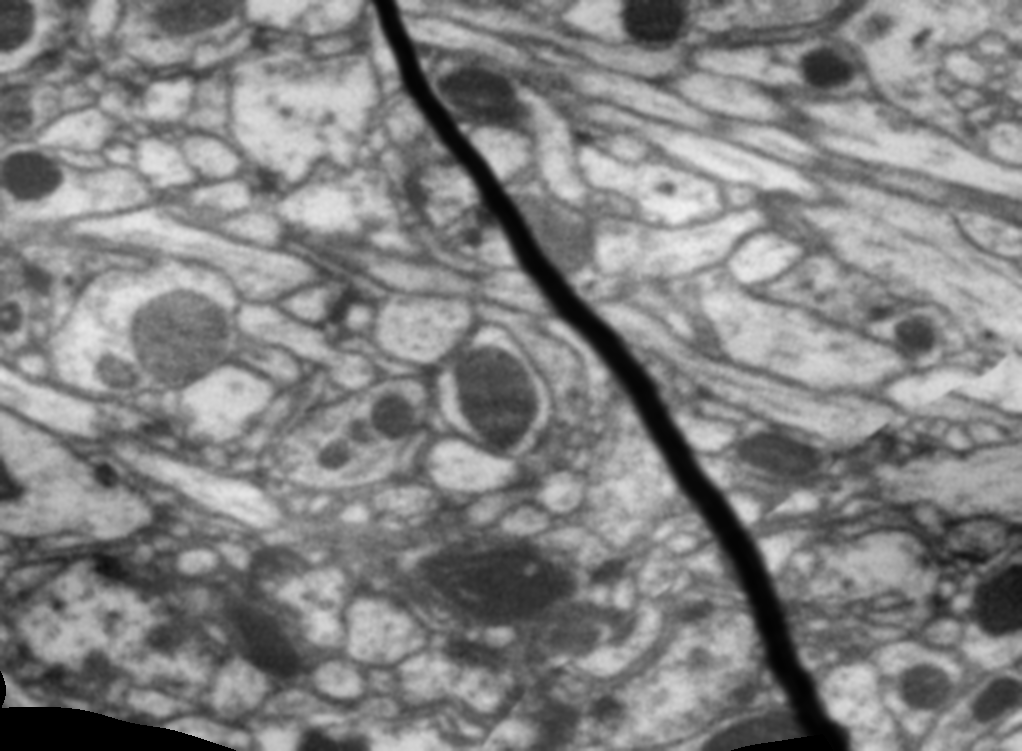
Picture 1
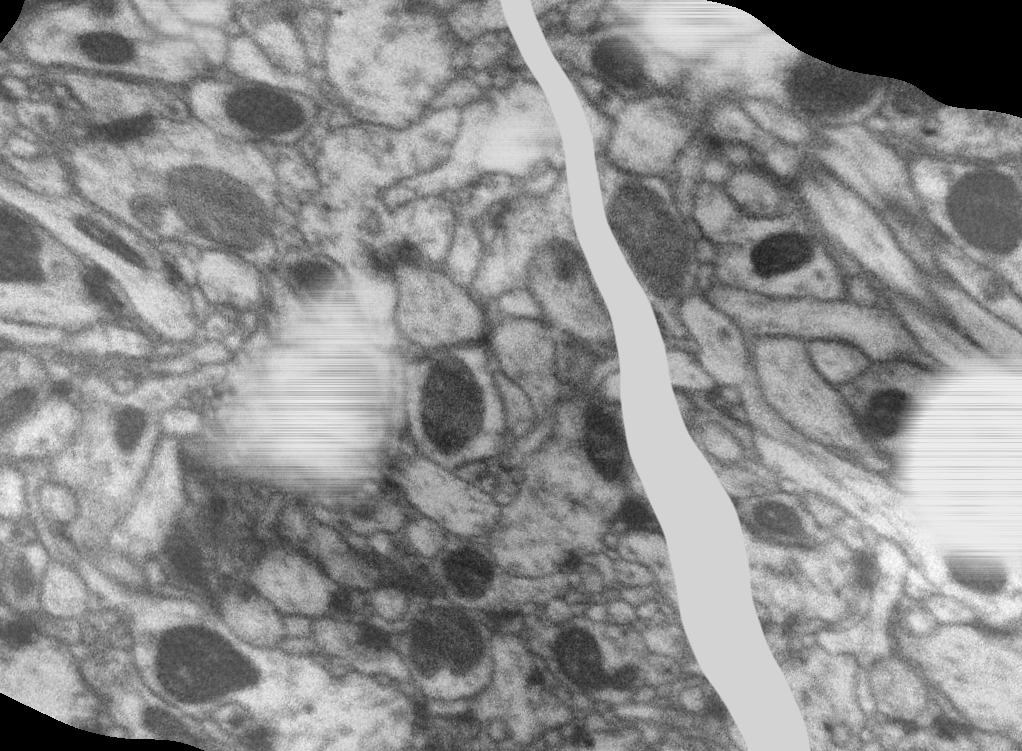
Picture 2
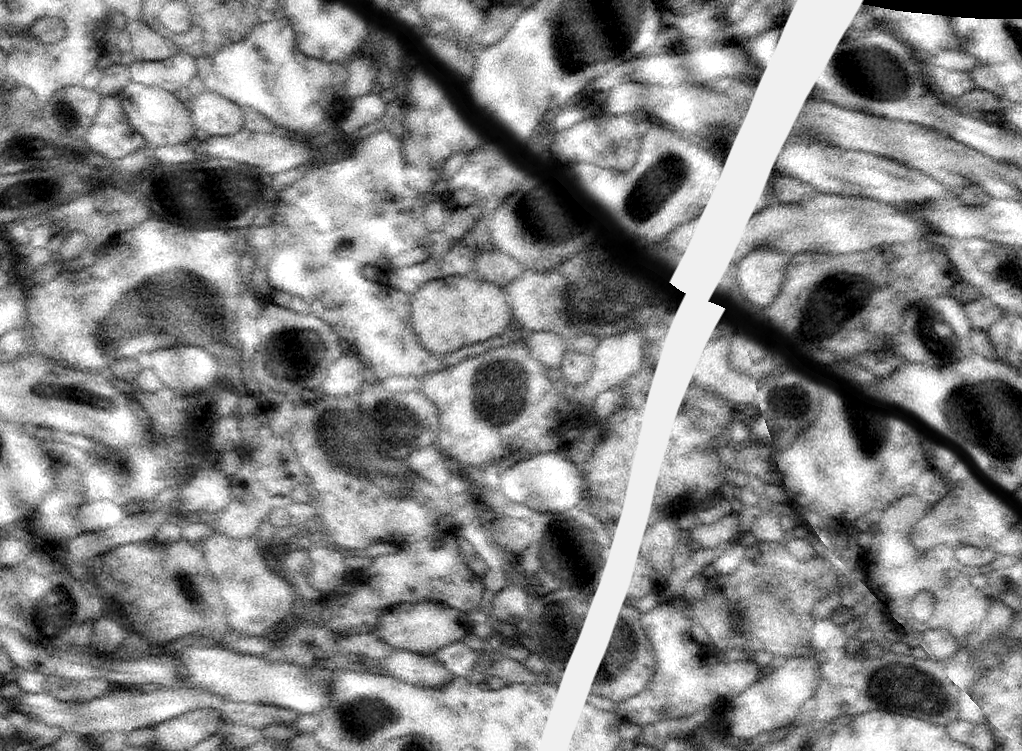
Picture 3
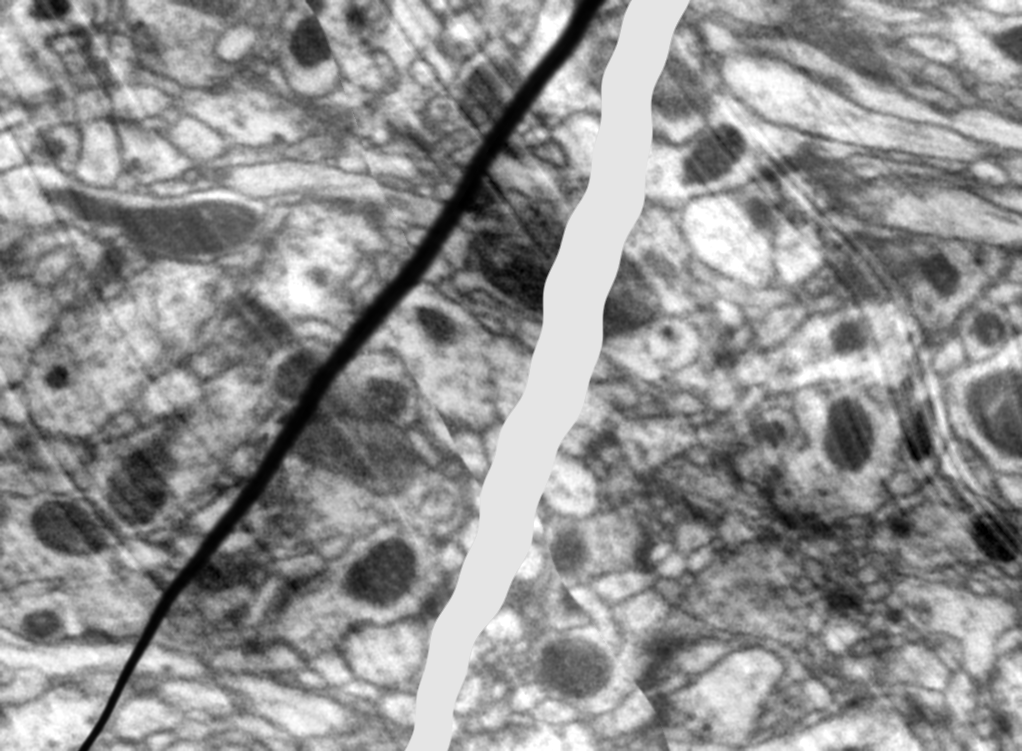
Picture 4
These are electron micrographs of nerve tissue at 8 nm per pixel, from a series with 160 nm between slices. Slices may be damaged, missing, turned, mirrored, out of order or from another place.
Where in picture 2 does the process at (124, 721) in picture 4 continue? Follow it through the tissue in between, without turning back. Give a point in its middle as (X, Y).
(62, 592)

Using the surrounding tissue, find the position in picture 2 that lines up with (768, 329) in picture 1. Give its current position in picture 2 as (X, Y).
(834, 422)

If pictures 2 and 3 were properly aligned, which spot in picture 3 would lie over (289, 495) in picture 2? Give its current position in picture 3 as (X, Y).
(379, 552)

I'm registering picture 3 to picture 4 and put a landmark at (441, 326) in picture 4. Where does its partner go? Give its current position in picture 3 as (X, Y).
(499, 388)

